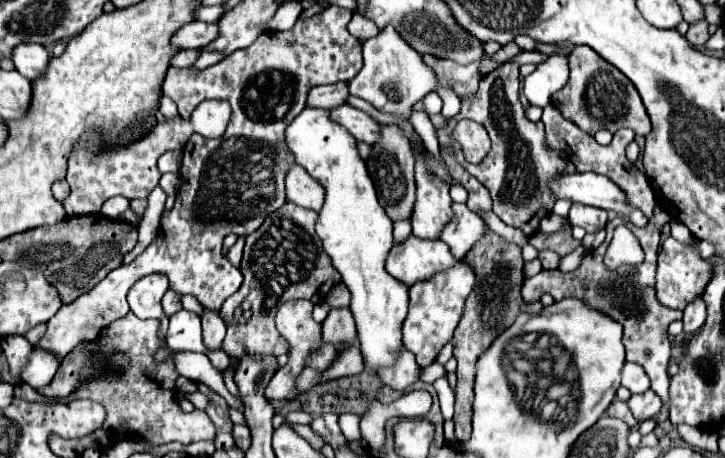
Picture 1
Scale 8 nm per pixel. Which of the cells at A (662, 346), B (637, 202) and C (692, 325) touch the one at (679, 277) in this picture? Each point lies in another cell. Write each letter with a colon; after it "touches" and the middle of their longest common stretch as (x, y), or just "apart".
A: touches (654, 288)
B: apart
C: touches (692, 300)

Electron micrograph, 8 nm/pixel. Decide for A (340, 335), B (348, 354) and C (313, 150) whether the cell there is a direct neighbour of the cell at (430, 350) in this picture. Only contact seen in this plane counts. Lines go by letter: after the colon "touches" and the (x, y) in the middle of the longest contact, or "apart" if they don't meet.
A: apart
B: apart
C: touches (405, 317)

